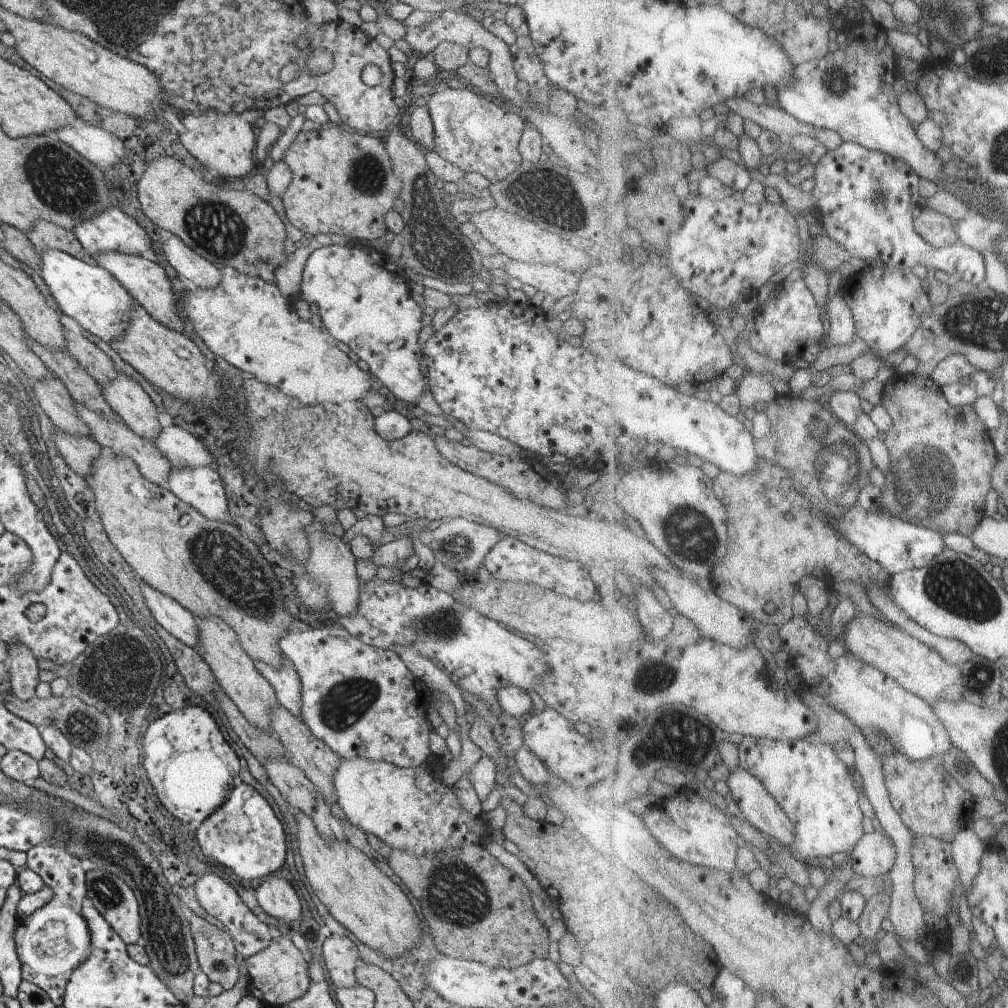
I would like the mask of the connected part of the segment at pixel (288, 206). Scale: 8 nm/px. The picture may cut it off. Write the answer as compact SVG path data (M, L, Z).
M331 121L318 129L301 130L283 153L284 162L293 171L293 180L282 196L286 216L292 225L310 236L334 233L344 236L346 241L371 241L388 236L385 216L392 210L394 200L400 197L402 182L392 172L384 146L380 136L367 135Z

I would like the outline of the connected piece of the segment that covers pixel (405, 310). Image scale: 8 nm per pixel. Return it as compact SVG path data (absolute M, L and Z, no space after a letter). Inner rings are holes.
M345 242L314 250L306 259L300 298L318 306L323 329L334 342L344 342L355 359L368 364L369 374L383 391L390 391L402 403L416 405L426 384L420 367L422 358L418 334L422 329L422 307L412 298L411 282L402 268L376 249Z

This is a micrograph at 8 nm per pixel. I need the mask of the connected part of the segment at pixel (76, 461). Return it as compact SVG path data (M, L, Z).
M55 428L53 440L65 463L82 479L90 479L94 460L105 453L97 441L92 438L84 438L84 436L60 433Z

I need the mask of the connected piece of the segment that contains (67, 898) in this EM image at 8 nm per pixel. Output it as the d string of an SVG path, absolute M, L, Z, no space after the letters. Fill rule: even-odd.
M50 844L36 845L26 853L25 867L38 873L44 884L52 888L54 898L30 916L21 919L15 929L21 978L42 988L57 1007L62 1007L64 984L72 972L90 956L92 948L88 924L80 914L81 901L87 897L85 862L61 847Z

